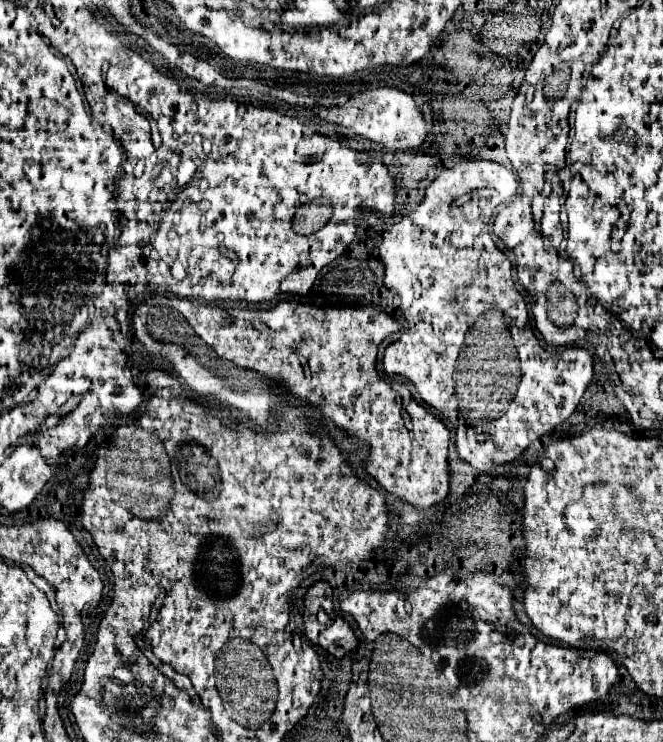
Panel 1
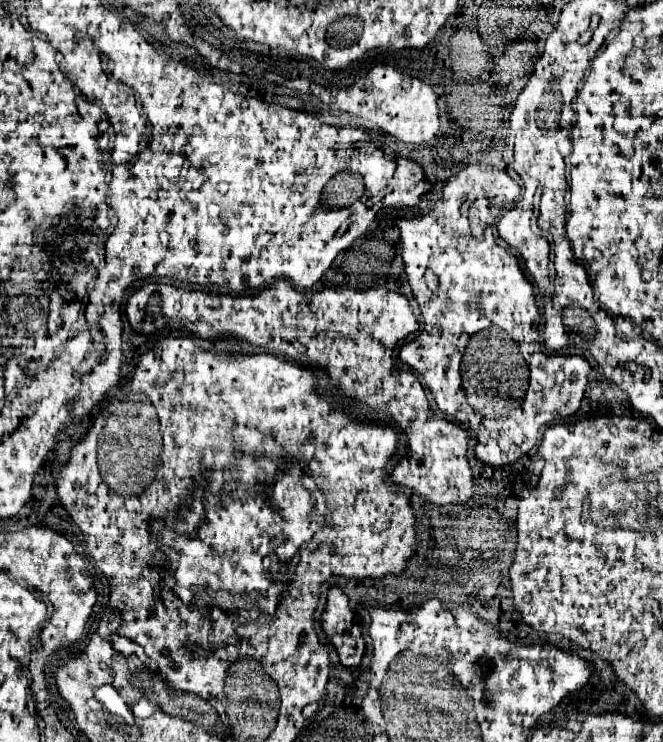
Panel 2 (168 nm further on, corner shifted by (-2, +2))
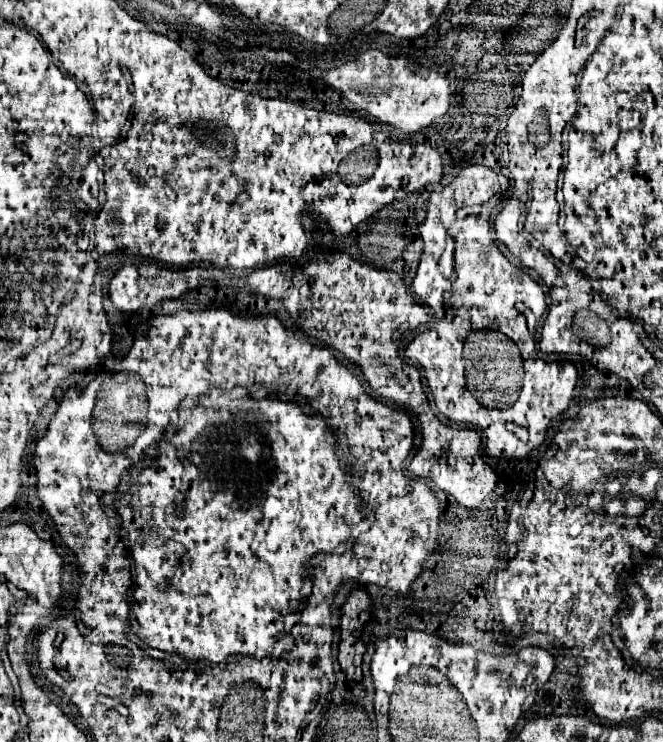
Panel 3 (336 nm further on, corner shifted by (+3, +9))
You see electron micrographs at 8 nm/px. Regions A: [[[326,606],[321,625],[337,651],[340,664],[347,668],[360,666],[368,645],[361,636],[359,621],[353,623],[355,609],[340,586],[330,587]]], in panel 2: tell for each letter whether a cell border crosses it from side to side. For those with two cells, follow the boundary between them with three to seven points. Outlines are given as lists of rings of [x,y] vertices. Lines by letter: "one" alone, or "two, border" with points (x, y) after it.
A: one

